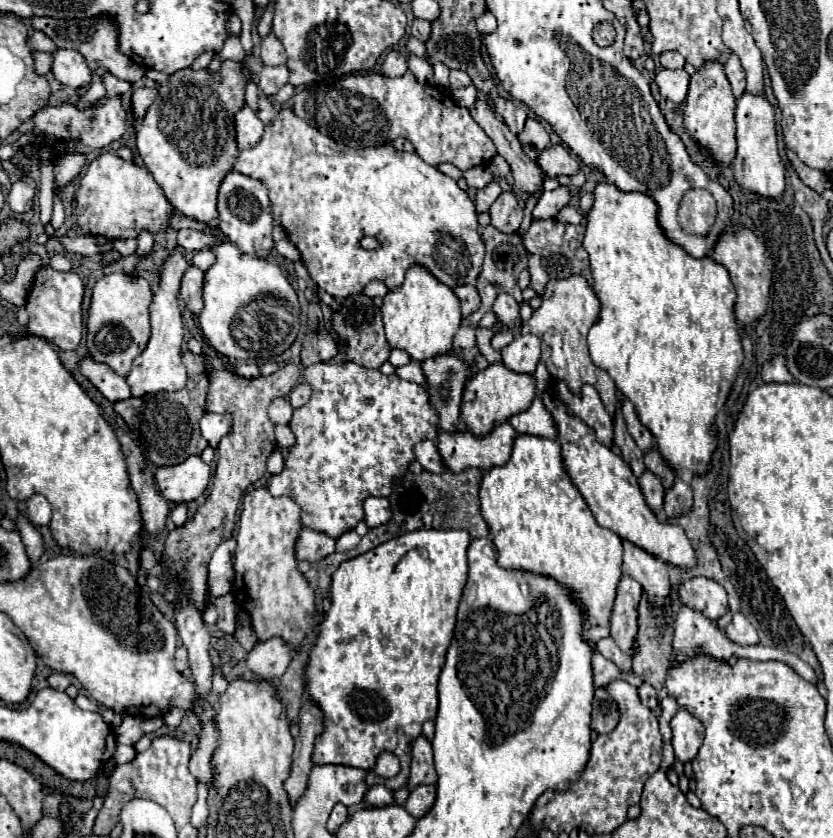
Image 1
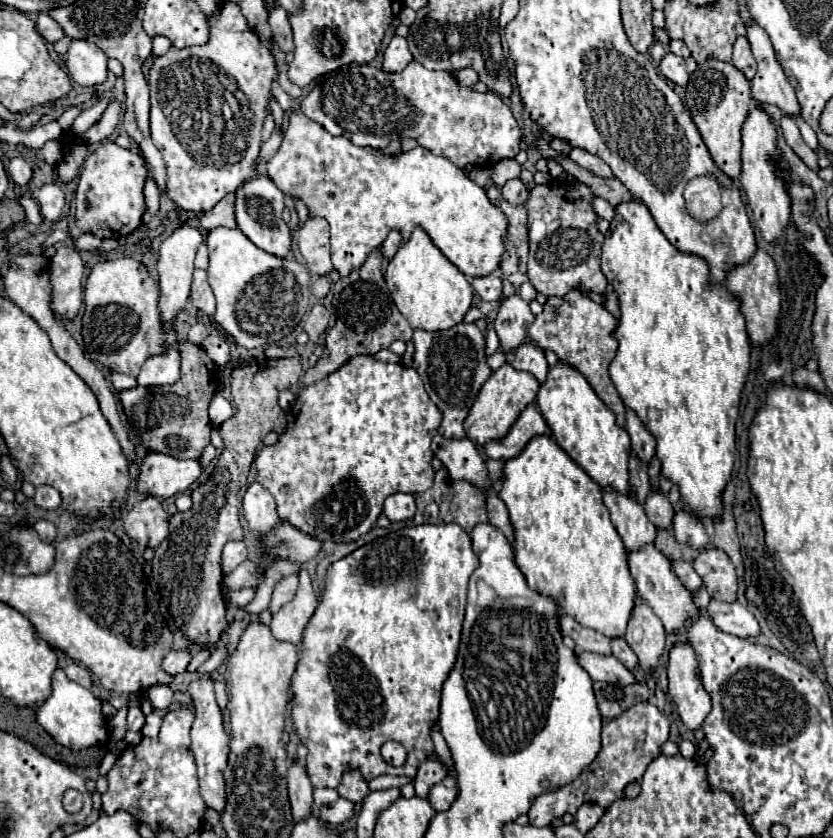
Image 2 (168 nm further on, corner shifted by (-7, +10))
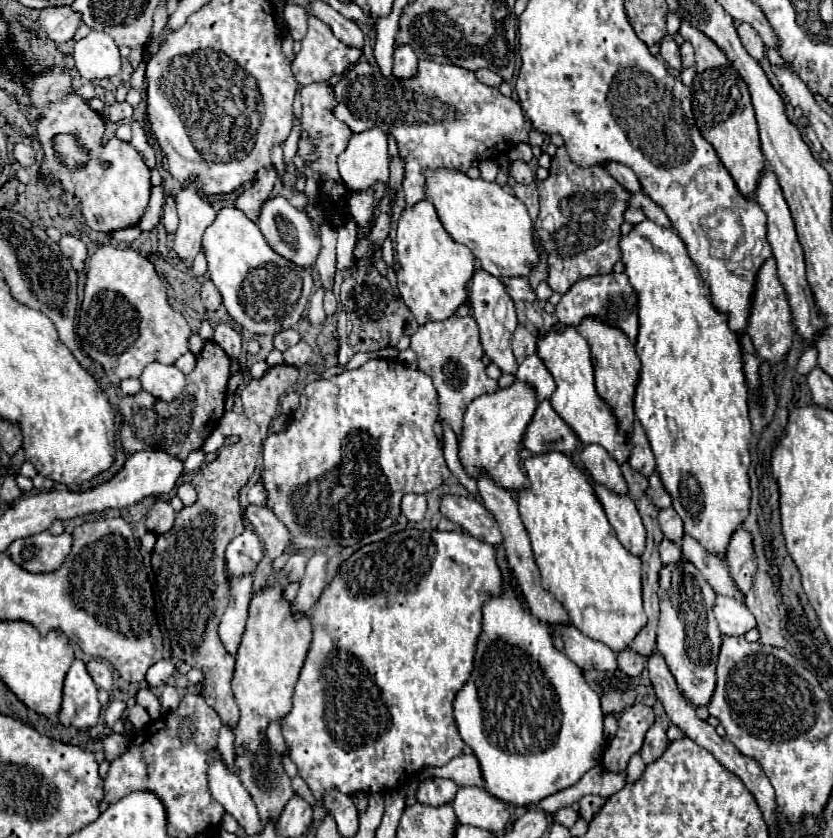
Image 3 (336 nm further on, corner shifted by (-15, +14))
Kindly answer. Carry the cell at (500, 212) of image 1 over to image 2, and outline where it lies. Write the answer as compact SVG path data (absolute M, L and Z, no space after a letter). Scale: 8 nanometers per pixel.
M515 178L515 180L507 180L505 182L505 186L501 188L501 196L507 202L511 202L511 204L525 204L527 202L527 196L529 196L529 190L521 182L521 178Z

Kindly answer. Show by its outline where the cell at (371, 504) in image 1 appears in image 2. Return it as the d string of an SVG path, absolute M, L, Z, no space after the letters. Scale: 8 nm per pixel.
M393 494L385 500L383 514L391 522L409 522L415 516L415 498L411 494Z

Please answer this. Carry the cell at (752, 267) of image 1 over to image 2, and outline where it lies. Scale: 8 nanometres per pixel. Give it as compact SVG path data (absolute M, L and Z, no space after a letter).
M757 250L755 256L747 264L737 266L729 272L725 280L725 288L729 294L735 294L735 298L739 298L739 304L741 304L739 310L747 322L751 344L765 346L777 330L777 320L779 320L779 310L781 310L779 278L777 278L777 268L775 268L773 258L765 250Z

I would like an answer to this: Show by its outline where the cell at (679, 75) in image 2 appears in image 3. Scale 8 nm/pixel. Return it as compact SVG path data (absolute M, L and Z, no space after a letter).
M669 40L669 42L661 42L661 50L659 50L659 54L661 54L661 58L663 58L673 70L677 70L677 72L683 70L683 68L681 68L679 46L677 46L673 40Z

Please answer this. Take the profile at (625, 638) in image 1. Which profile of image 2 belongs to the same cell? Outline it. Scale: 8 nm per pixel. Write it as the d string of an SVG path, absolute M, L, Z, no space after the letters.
M637 596L625 640L637 654L639 666L643 668L643 672L655 672L665 652L665 630L661 620L643 602L641 596Z

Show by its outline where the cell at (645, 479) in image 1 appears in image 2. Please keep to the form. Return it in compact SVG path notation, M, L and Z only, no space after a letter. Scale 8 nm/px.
M651 492L647 502L645 502L645 510L647 510L647 518L651 518L651 524L655 524L655 528L671 530L671 522L673 522L675 510L669 504L665 494Z

